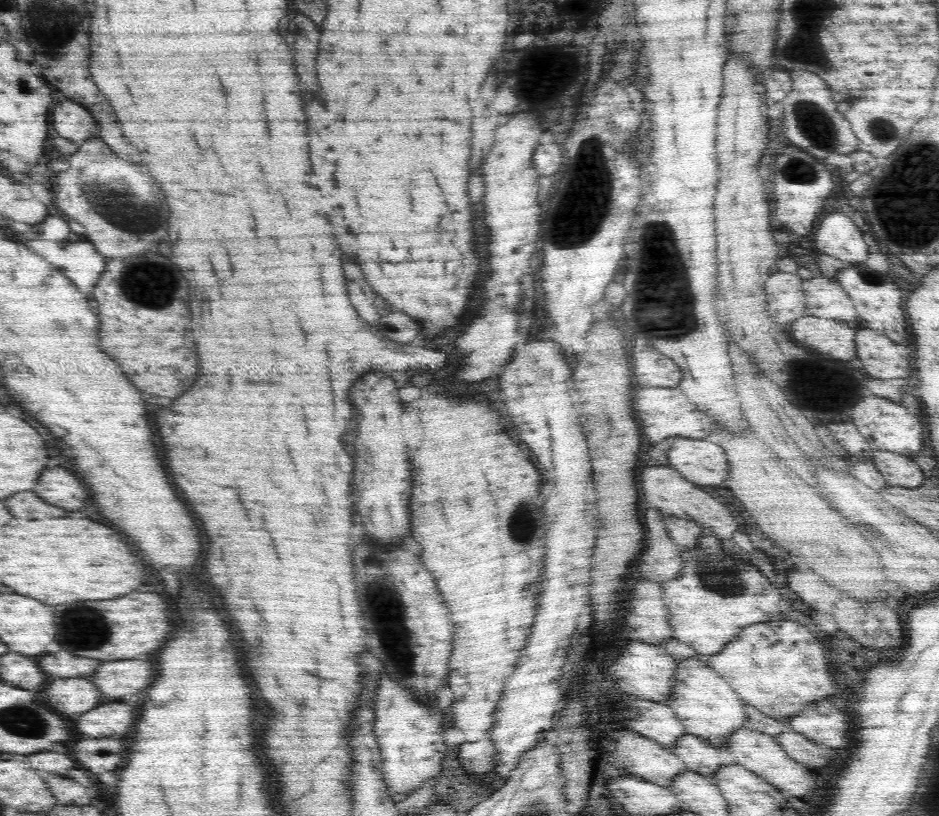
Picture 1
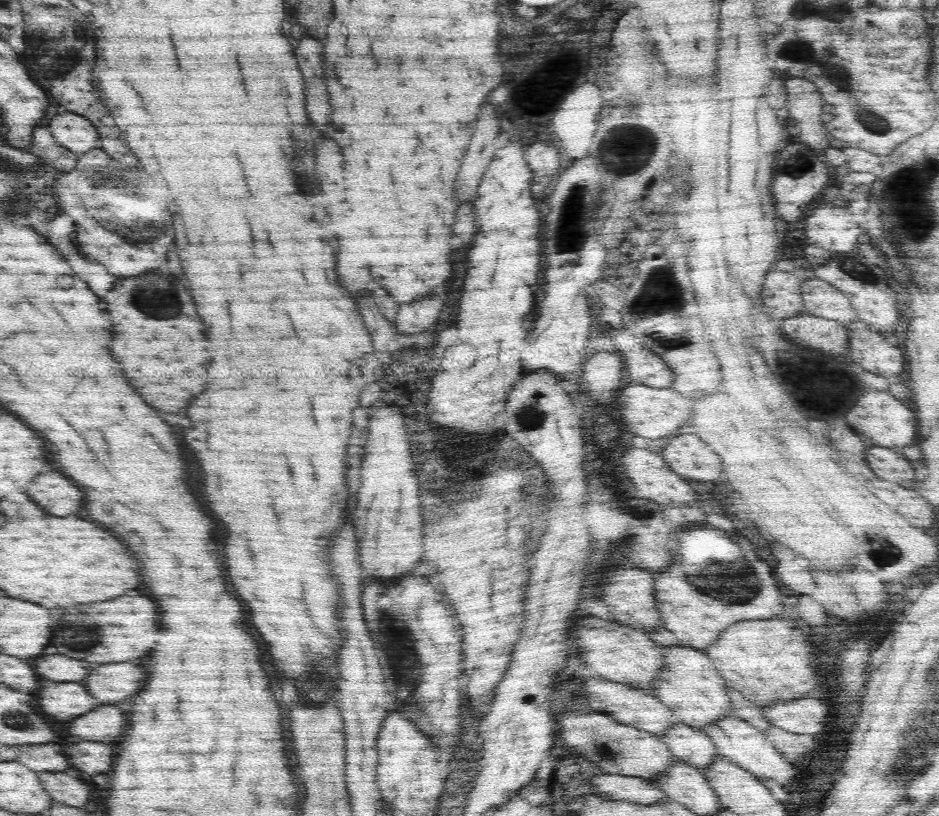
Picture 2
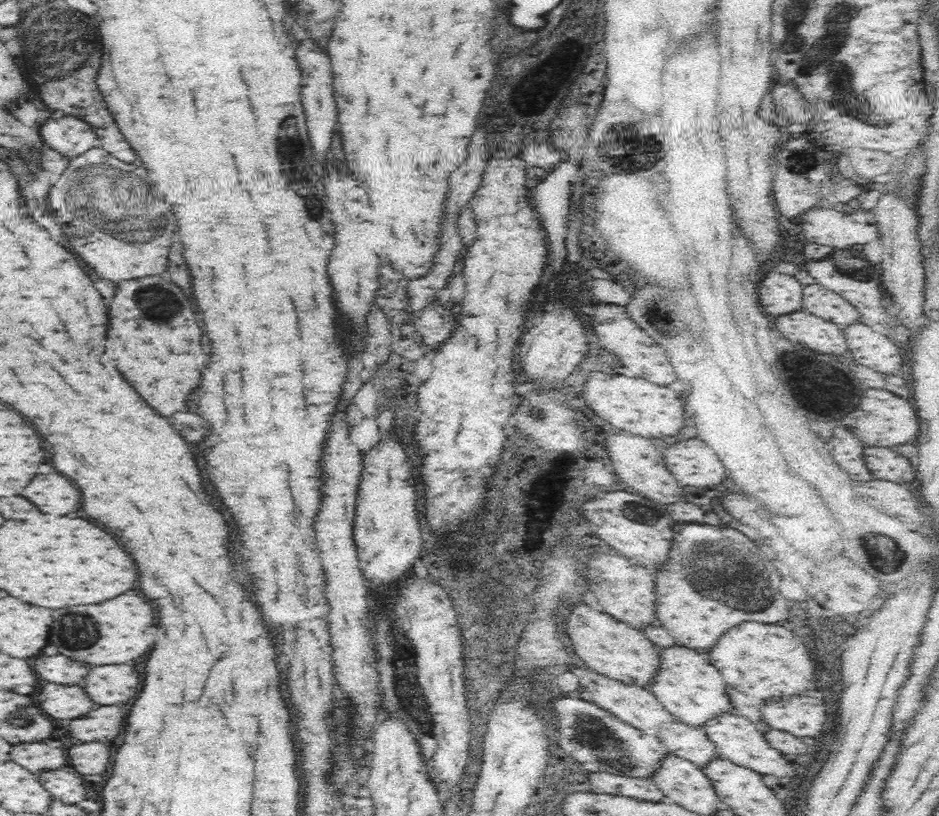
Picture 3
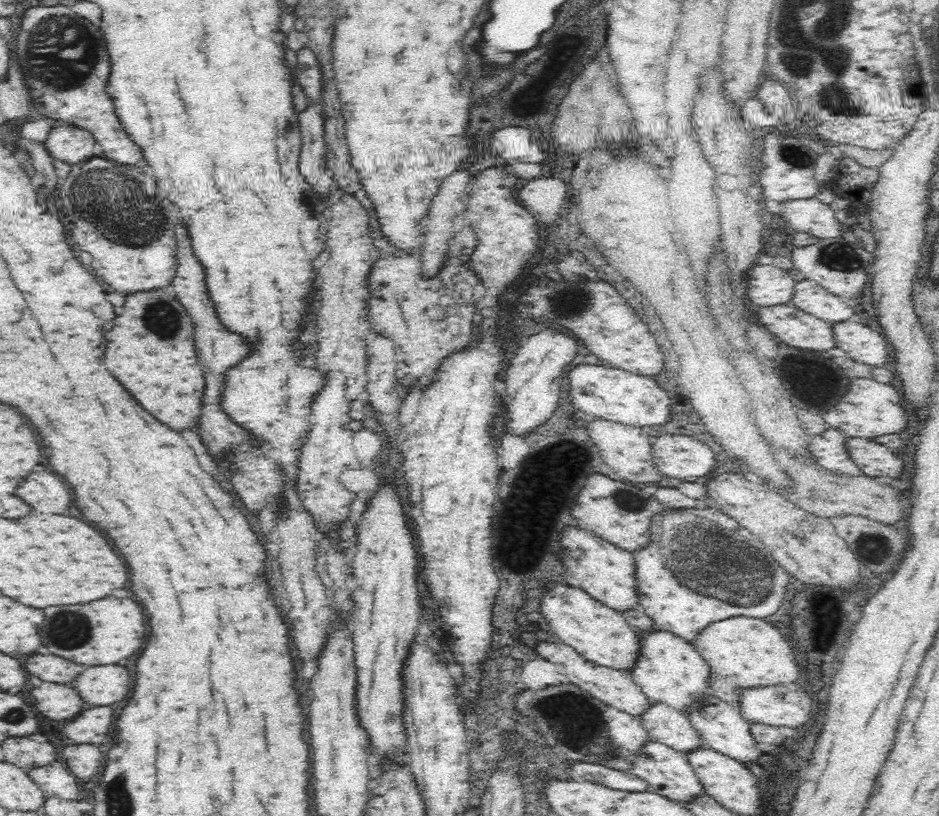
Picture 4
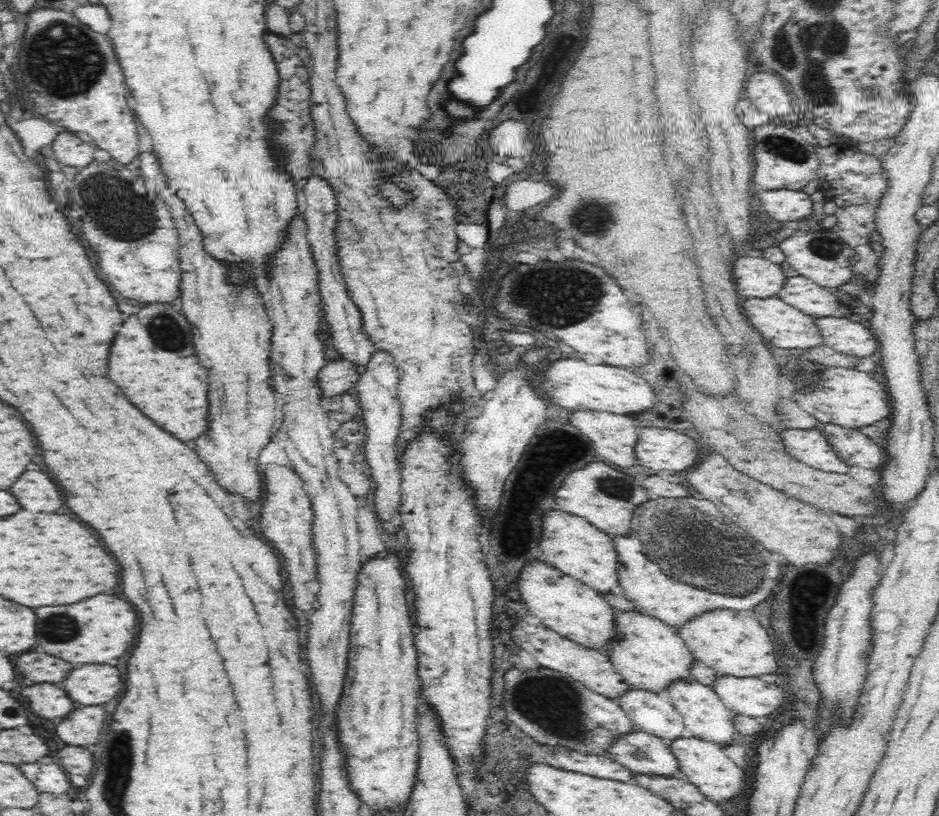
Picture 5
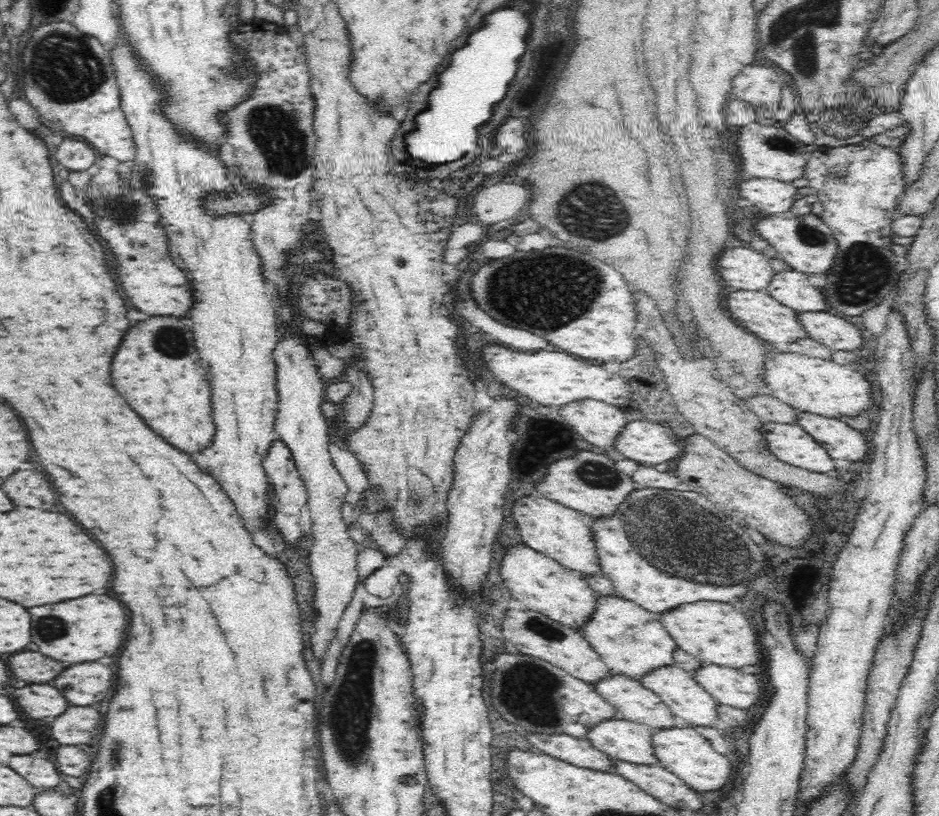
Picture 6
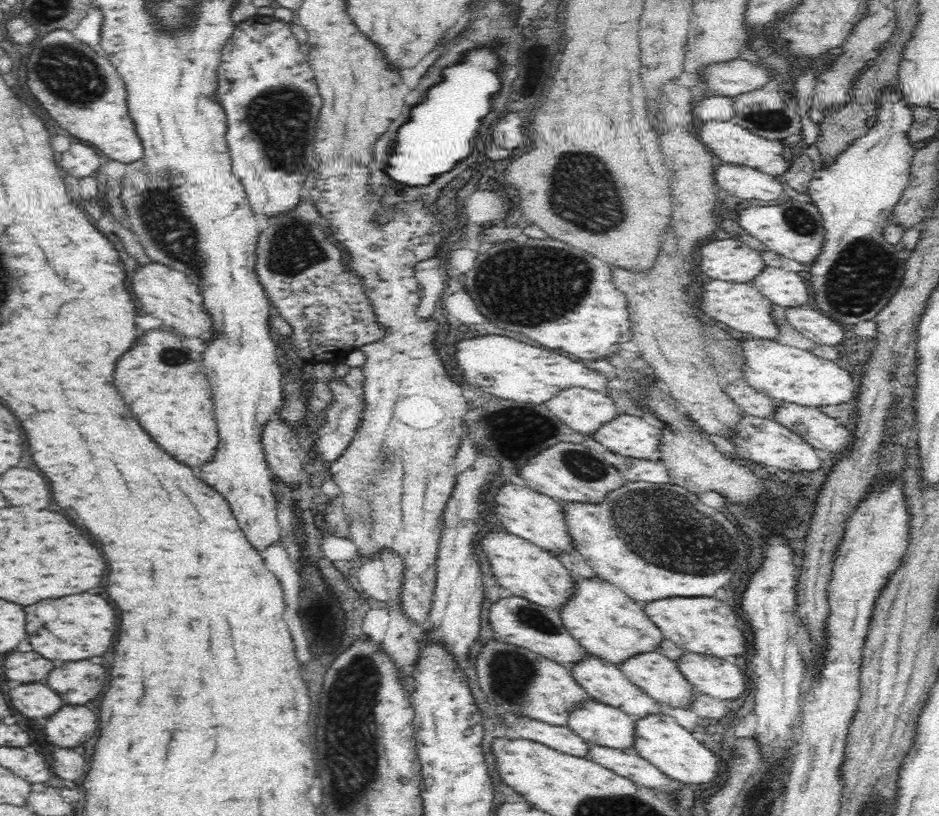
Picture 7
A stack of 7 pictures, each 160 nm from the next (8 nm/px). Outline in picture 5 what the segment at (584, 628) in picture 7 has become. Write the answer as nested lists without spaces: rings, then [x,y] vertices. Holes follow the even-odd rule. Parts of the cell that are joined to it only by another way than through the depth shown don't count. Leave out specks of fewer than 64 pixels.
[[[638,610],[617,612],[619,642],[606,652],[618,673],[633,686],[633,690],[645,690],[660,694],[668,691],[668,686],[682,680],[692,680],[692,662],[695,656],[679,636],[677,629],[657,618],[646,616]]]

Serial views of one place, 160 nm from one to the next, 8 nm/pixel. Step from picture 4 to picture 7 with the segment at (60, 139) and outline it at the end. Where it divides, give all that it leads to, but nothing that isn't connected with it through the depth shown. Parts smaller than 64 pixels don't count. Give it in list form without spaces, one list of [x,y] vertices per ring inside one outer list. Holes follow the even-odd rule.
[[[84,142],[71,144],[66,152],[60,154],[58,164],[68,174],[78,176],[79,179],[101,171],[100,156],[93,147],[87,146]]]

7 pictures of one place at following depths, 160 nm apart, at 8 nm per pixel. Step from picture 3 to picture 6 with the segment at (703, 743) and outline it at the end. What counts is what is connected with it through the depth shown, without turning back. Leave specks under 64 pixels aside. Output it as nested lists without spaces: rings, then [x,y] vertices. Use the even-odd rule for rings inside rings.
[[[613,673],[594,687],[614,706],[618,718],[622,720],[644,724],[654,731],[668,730],[680,724],[660,696],[638,680]]]

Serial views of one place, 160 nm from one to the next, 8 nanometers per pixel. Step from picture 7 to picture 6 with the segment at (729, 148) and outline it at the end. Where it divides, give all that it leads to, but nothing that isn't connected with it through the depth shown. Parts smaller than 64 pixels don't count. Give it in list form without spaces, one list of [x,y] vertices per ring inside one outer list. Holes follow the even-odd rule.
[[[758,122],[738,128],[734,138],[738,141],[738,153],[742,154],[742,177],[746,180],[766,178],[788,183],[804,178],[810,154],[822,148],[815,143],[798,141],[785,129],[764,126]]]

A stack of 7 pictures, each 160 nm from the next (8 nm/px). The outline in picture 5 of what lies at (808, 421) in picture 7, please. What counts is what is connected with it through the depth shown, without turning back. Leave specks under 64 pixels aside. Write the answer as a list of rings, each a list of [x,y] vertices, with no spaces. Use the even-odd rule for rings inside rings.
[[[825,423],[818,428],[826,433],[834,452],[850,466],[880,470],[887,462],[883,443],[866,437],[858,430]]]

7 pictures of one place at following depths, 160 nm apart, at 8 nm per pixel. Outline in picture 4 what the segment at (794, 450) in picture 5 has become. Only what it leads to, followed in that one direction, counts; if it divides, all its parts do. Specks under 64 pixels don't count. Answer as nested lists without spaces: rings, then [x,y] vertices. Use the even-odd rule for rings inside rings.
[[[829,428],[822,434],[810,434],[808,449],[814,455],[817,464],[823,470],[828,469],[835,473],[844,473],[850,476],[860,476],[862,469],[854,463],[846,447],[846,434],[840,429]]]

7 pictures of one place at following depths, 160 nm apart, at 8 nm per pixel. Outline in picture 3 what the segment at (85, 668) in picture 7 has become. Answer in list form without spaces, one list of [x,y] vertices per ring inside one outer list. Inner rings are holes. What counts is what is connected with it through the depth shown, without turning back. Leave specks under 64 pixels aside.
[[[130,664],[94,666],[90,676],[86,676],[84,686],[90,690],[90,698],[102,706],[126,702],[144,688],[140,672]]]

